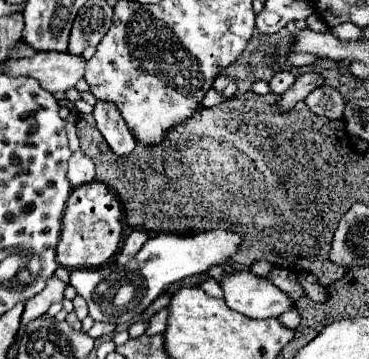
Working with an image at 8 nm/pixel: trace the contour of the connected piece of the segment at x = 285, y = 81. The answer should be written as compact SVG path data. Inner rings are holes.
M279 71L279 73L275 73L275 77L269 81L269 87L271 87L271 91L273 91L275 95L283 95L283 93L293 85L293 81L295 81L295 75L293 75L293 73L289 73L289 71Z

